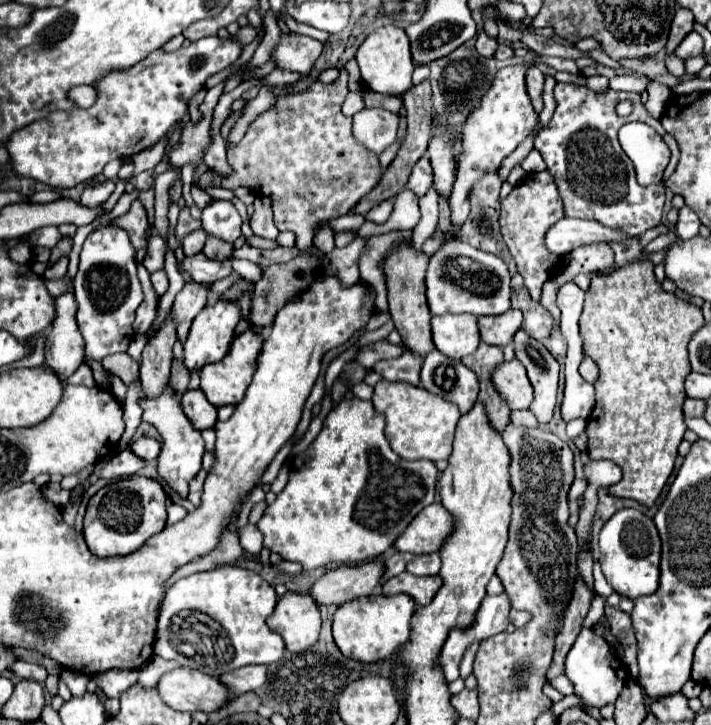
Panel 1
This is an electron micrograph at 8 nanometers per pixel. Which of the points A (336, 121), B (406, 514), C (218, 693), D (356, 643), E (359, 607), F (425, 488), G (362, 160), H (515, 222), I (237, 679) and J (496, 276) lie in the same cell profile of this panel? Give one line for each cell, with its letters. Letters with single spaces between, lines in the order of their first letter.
A G
B F
C
D E
H
I
J

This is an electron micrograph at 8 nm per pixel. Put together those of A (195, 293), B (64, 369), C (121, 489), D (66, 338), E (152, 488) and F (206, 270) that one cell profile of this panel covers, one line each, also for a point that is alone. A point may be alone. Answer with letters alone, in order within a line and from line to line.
A
B D
C E
F

